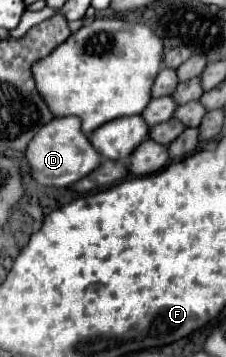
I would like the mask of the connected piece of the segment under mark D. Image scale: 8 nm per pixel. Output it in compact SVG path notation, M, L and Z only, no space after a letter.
M56 117L32 141L28 143L26 149L26 161L30 165L32 177L46 187L68 187L82 177L86 177L90 171L94 171L100 163L102 157L96 153L92 143L84 133L80 133L80 119L78 117Z

